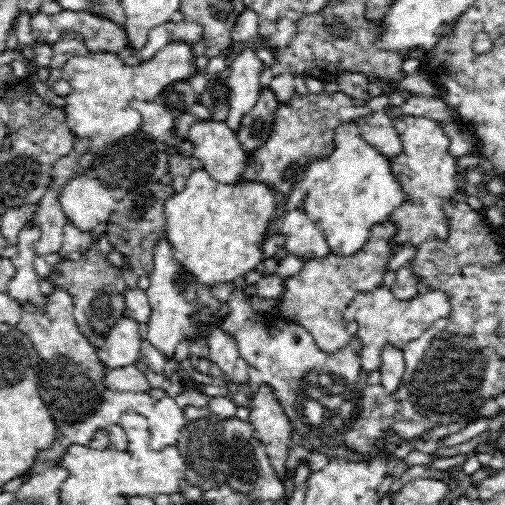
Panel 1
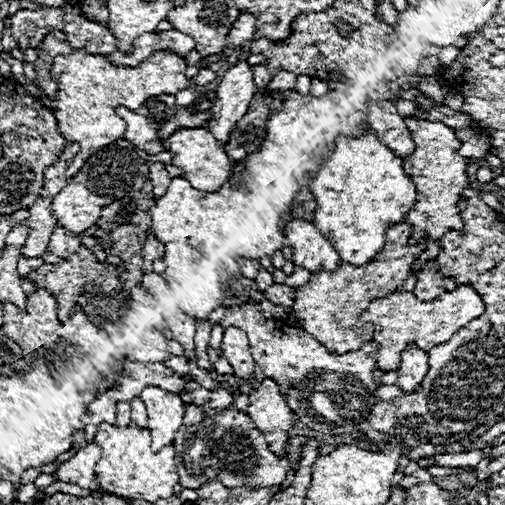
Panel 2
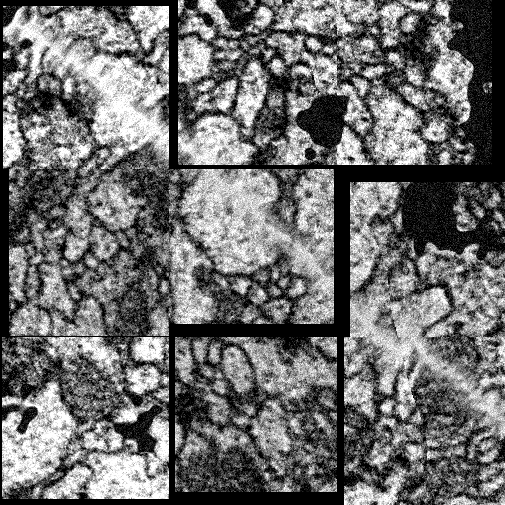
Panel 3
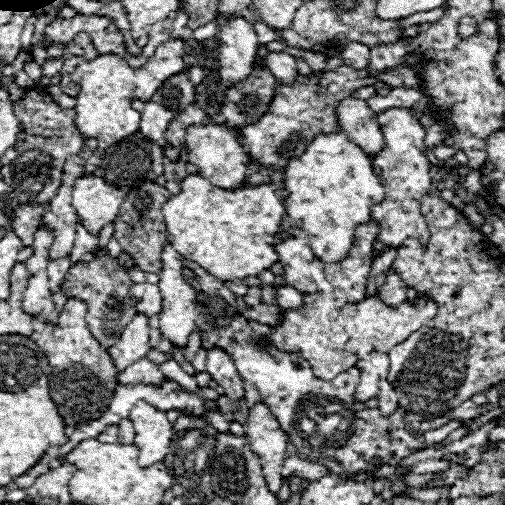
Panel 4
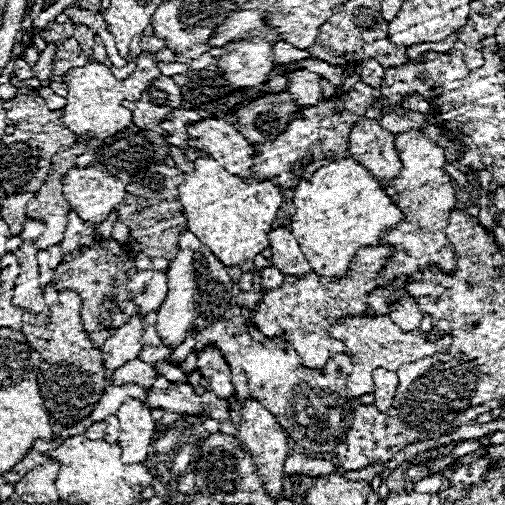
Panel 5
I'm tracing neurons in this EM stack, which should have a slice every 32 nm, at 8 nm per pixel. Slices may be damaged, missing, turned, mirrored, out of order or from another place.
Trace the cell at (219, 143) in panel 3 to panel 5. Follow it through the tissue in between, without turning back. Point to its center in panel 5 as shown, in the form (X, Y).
(218, 138)

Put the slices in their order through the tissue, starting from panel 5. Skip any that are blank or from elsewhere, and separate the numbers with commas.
5, 4, 1, 2, 3

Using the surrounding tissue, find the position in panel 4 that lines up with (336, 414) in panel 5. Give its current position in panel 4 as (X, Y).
(336, 421)

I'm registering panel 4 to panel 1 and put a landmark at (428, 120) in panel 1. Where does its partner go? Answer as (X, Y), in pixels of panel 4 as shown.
(409, 111)

